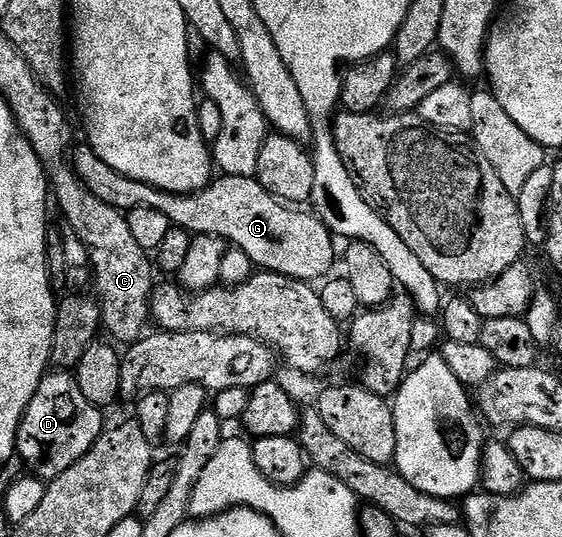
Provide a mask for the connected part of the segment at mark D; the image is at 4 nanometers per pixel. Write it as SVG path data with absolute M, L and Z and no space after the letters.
M51 371L40 382L36 394L32 394L32 402L28 402L28 410L24 410L24 418L18 427L17 455L20 460L22 456L23 462L30 467L27 469L39 480L43 482L55 480L57 476L64 474L64 470L76 466L76 462L80 462L80 458L84 458L84 454L88 454L92 450L94 443L102 439L104 431L102 416L100 409L92 406L92 402L88 402L88 398L84 398L84 394L80 394L80 386L69 371Z

